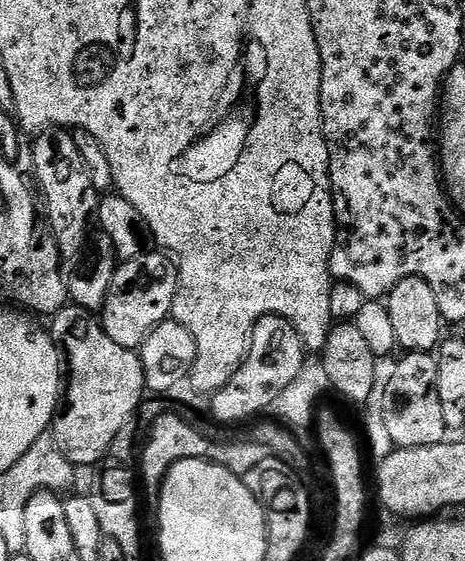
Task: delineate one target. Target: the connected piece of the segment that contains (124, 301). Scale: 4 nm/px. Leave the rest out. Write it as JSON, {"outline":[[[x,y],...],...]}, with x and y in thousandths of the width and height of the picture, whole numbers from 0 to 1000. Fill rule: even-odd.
{"outline":[[[308,451],[256,467],[256,476],[243,478],[245,492],[228,540],[215,553],[215,574],[249,615],[303,620],[327,586],[368,567],[383,520],[383,480],[372,460],[338,453]]]}

